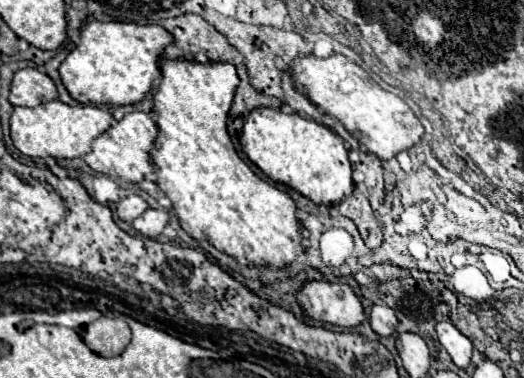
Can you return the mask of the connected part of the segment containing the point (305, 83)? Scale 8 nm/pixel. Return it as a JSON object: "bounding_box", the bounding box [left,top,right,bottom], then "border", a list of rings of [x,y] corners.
{"bounding_box":[290,54,424,160],"border":[[[332,54],[328,58],[300,56],[292,62],[290,76],[294,86],[306,90],[312,104],[328,116],[340,120],[342,126],[360,142],[360,146],[382,160],[388,160],[402,150],[410,150],[424,134],[424,126],[400,96],[386,92],[368,76],[364,68],[350,62],[342,54]]]}

